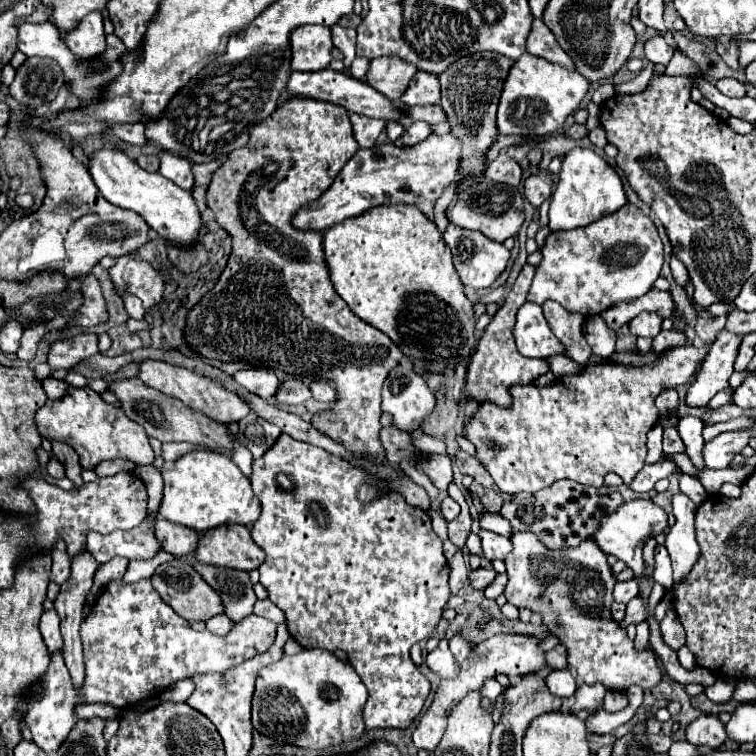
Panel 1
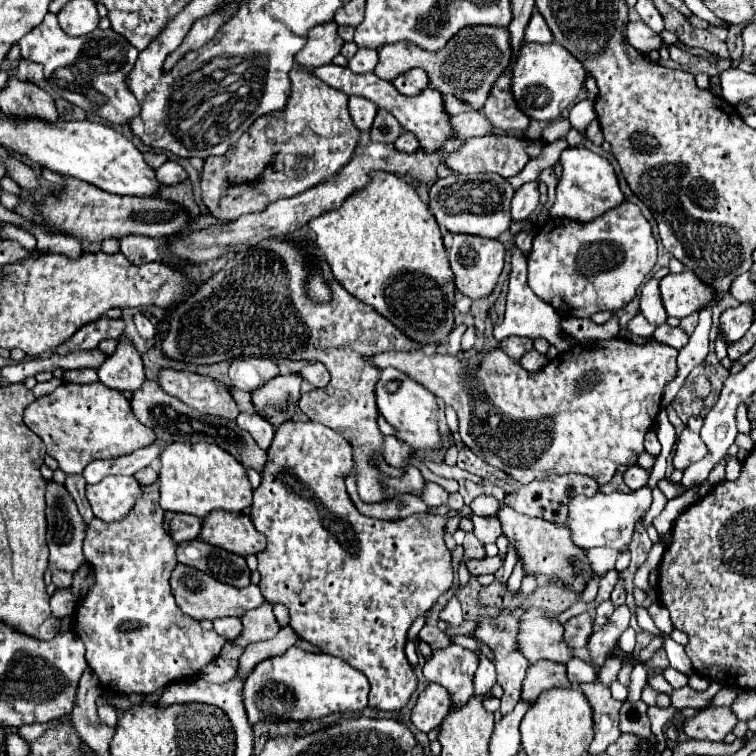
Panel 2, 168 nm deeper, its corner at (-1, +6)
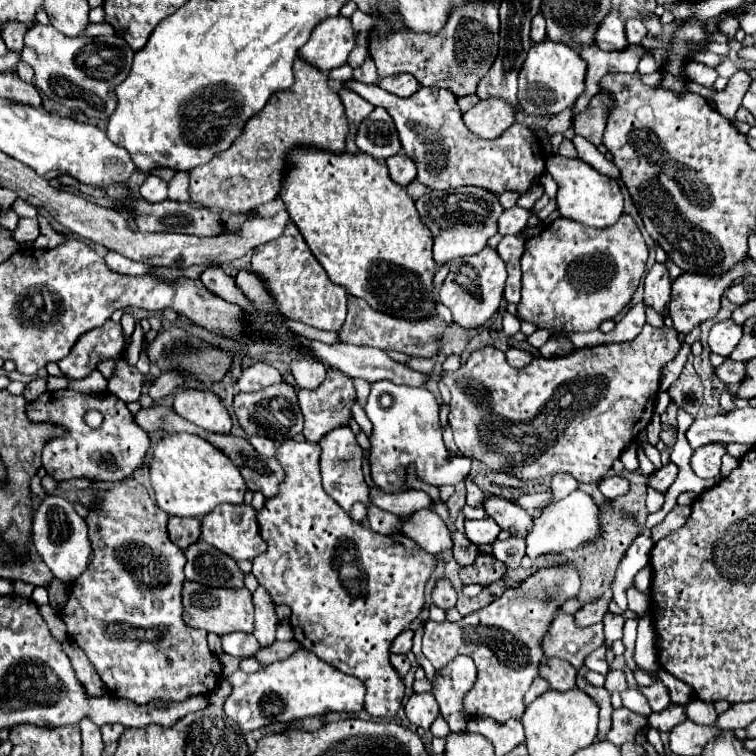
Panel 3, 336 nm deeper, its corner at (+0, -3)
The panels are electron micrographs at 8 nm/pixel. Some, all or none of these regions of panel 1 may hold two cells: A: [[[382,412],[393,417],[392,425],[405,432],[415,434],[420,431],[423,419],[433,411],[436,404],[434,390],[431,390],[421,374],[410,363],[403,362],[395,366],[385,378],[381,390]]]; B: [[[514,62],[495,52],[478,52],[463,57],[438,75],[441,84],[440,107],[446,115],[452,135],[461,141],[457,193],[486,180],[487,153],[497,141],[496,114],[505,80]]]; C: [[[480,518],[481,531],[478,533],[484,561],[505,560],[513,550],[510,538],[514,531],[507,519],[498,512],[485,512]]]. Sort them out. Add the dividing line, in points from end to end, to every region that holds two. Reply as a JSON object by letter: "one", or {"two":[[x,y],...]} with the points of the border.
{"A":"one","B":"one","C":{"two":[[481,530],[490,530],[509,538]]}}

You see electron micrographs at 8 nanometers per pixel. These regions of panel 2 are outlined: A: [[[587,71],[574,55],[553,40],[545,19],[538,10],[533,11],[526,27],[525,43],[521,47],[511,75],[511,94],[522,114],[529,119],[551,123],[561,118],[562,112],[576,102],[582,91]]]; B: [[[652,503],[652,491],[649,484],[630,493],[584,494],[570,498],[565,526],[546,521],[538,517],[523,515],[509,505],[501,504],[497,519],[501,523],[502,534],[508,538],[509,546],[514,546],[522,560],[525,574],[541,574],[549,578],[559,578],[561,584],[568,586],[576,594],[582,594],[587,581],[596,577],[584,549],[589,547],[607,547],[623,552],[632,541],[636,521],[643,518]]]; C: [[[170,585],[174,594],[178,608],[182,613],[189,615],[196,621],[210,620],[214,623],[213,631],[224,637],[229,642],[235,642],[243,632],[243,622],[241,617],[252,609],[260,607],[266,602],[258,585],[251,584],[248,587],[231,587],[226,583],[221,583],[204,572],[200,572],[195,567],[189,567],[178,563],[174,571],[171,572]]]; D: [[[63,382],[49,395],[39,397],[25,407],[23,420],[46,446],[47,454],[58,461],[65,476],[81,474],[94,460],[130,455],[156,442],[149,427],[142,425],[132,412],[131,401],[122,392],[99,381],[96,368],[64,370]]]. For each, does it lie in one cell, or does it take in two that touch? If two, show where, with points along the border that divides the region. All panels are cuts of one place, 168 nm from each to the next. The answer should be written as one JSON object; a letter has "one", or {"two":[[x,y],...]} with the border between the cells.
{"A":{"two":[[552,40],[548,42],[525,42]]},"B":{"two":[[565,526],[569,531],[572,541],[583,550]]},"C":{"two":[[240,618],[238,616],[222,616],[213,622]]},"D":{"two":[[98,380],[89,383],[63,382]]}}

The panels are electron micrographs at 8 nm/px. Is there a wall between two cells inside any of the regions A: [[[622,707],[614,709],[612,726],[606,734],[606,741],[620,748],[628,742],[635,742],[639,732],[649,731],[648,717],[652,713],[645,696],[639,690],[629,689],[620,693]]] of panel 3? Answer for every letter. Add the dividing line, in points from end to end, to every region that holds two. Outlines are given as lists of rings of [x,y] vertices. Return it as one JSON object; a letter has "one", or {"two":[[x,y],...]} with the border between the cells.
{"A":{"two":[[622,707],[633,709],[647,717]]}}

